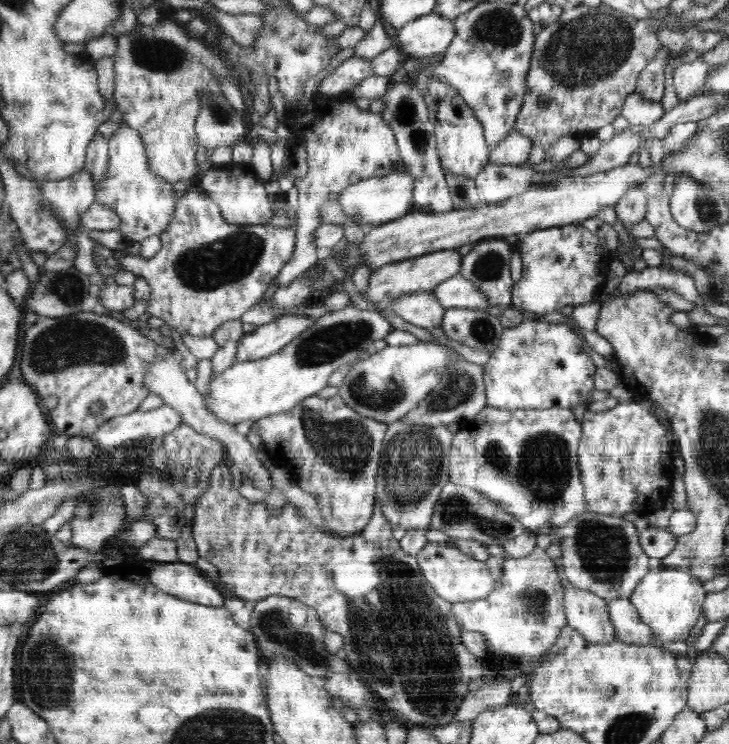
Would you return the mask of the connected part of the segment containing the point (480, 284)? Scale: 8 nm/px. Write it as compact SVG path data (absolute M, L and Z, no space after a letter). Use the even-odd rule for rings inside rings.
M489 238L474 244L461 262L460 274L468 279L494 305L511 305L513 286L510 252L515 246L504 238Z

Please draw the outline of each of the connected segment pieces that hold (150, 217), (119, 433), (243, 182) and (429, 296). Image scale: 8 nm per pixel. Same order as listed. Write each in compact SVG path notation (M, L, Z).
M117 109L112 114L112 119L120 123L120 128L108 138L109 163L106 178L95 184L95 202L107 206L118 215L120 225L116 229L124 236L127 247L136 242L140 244L150 236L160 237L160 234L164 234L174 219L177 201L173 184L152 172L140 135L121 120L119 113Z
M161 405L148 412L136 410L131 414L116 416L105 423L95 434L93 440L100 450L120 447L128 440L168 437L183 424L180 414L168 405Z
M230 162L222 166L214 166L202 176L202 188L212 200L218 203L223 219L230 224L237 225L271 225L273 213L269 194L264 189L265 181L258 179L249 164L235 164Z
M414 292L394 298L392 311L401 316L406 322L420 328L442 326L445 308L433 292Z

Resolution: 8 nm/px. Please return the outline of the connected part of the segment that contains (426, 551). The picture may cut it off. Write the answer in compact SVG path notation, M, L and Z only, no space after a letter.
M428 542L427 546L420 550L416 559L429 586L436 591L438 596L452 604L468 602L468 600L482 600L494 590L495 579L490 574L487 564L462 553L454 545Z

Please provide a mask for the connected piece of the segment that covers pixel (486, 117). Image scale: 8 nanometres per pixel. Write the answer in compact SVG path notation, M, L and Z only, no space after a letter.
M483 3L476 9L462 14L454 21L455 36L450 46L443 53L443 58L433 66L424 66L421 70L428 71L428 76L438 78L441 82L452 86L458 91L468 106L474 111L476 119L484 127L487 147L494 150L501 140L513 130L516 117L522 106L524 95L528 90L526 80L530 72L530 61L534 50L534 22L528 17L525 6L517 3Z

